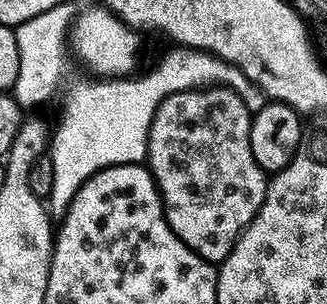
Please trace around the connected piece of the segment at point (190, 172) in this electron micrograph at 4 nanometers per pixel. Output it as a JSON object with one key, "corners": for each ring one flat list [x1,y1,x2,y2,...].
{"corners":[[211,84,166,96,150,124,146,165,164,201,166,220,195,254,213,264,223,262,229,255,240,234,254,220,268,191,266,172,254,160,254,152,250,152,252,115,235,91,227,85]]}

